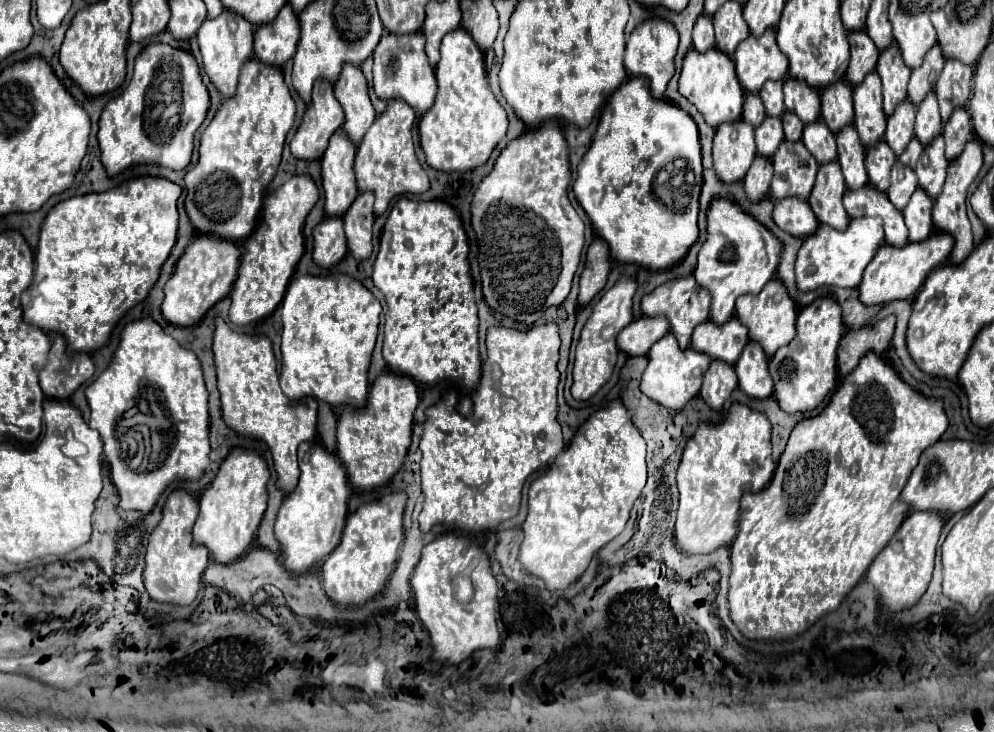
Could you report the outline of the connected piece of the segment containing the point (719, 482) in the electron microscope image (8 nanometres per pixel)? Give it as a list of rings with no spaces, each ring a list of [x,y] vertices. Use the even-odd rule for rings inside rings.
[[[735,402],[723,422],[701,422],[685,446],[677,472],[679,510],[675,544],[687,554],[709,554],[715,548],[729,544],[737,534],[741,494],[763,490],[773,472],[771,424],[765,414]]]

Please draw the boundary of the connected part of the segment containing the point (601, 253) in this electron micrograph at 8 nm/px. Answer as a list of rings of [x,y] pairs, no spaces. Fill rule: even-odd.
[[[595,238],[587,250],[585,268],[583,268],[581,282],[579,282],[579,304],[581,306],[589,304],[605,288],[609,270],[611,270],[609,246],[601,238]]]

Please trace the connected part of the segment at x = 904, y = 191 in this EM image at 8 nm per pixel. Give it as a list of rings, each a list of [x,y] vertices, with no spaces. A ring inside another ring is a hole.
[[[899,160],[895,162],[893,170],[891,170],[891,186],[887,190],[887,196],[891,200],[891,204],[897,210],[903,210],[911,198],[911,194],[917,190],[917,178],[915,178],[915,170],[909,166],[903,166]]]

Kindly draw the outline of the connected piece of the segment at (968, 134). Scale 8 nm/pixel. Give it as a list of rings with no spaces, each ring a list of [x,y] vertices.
[[[965,108],[953,110],[951,118],[947,120],[945,128],[943,128],[943,138],[947,142],[947,158],[953,160],[963,152],[963,146],[975,138],[973,134],[973,126],[971,126],[971,116]]]

